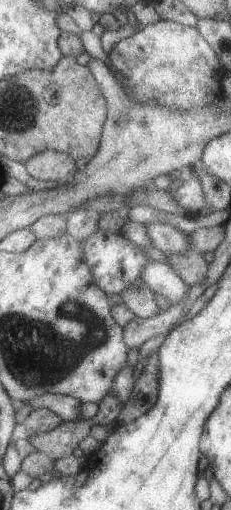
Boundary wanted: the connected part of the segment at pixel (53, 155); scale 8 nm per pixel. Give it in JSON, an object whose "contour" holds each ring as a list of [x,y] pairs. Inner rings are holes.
{"contour":[[[46,150],[27,161],[26,170],[36,180],[60,182],[77,172],[76,159],[62,151]]]}

